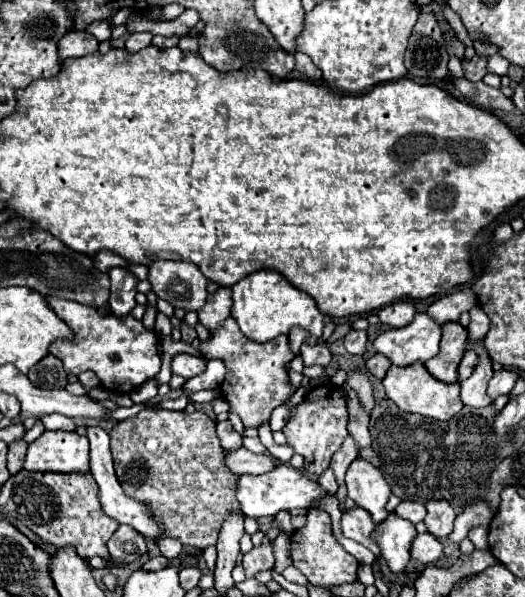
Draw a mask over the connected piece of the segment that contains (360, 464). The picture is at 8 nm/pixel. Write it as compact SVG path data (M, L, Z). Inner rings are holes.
M362 457L354 459L346 471L346 485L348 497L354 499L358 507L366 509L372 515L374 523L382 523L386 519L388 511L384 505L390 497L390 485L378 467Z

